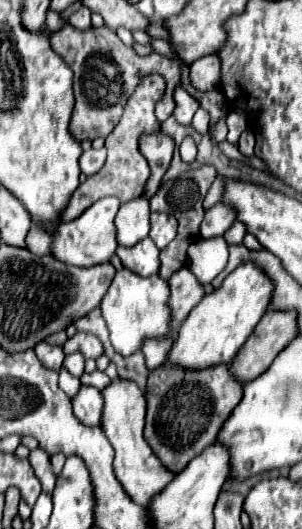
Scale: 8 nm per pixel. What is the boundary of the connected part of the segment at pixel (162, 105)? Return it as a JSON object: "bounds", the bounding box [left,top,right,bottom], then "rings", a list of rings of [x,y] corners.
{"bounds":[49,22,181,140],"rings":[[[65,22],[65,26],[49,36],[53,52],[57,52],[73,70],[73,92],[75,92],[75,108],[71,116],[71,134],[77,140],[95,140],[97,136],[107,136],[117,122],[121,120],[123,106],[133,94],[139,80],[151,72],[161,74],[167,80],[167,90],[161,102],[157,102],[155,116],[159,122],[165,122],[173,110],[175,100],[173,92],[181,84],[181,64],[175,58],[167,58],[161,54],[139,56],[133,48],[125,46],[113,30],[107,26],[77,30]]]}

